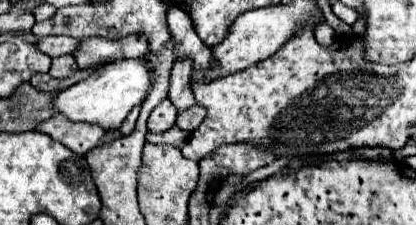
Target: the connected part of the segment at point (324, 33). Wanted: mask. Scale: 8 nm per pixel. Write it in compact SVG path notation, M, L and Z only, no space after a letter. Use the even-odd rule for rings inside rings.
M321 23L321 27L315 27L315 39L321 45L329 45L335 39L335 31L327 23Z

